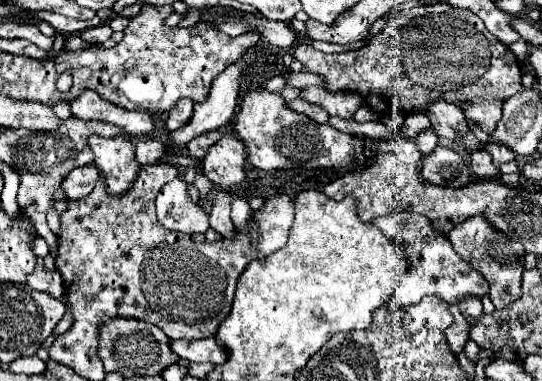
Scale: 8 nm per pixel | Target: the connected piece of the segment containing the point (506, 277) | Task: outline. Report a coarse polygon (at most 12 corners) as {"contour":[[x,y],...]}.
{"contour":[[479,213],[447,235],[495,309],[521,297],[525,249]]}

